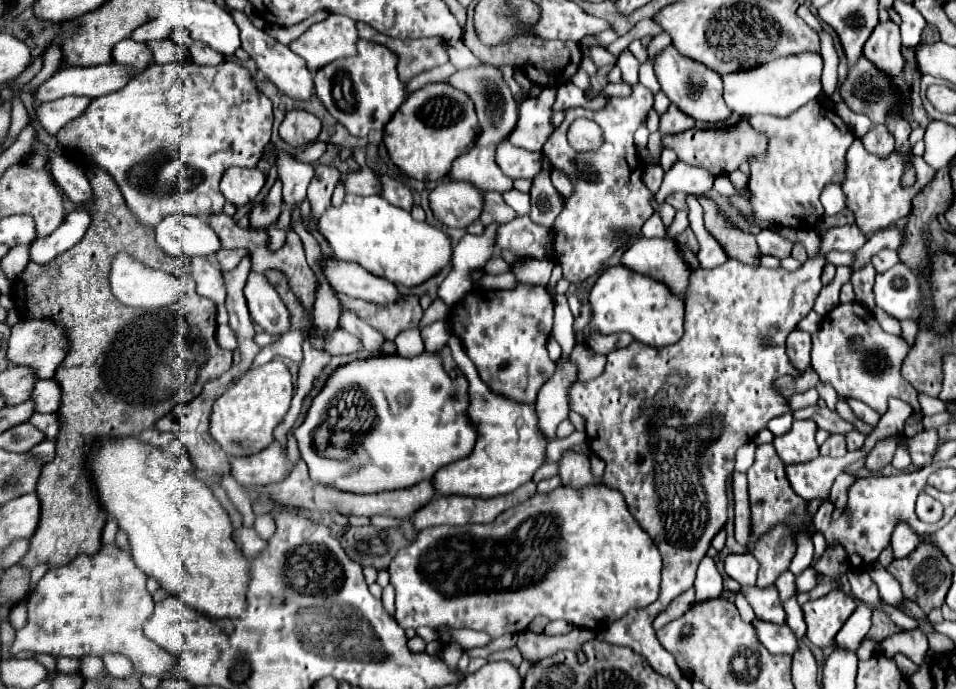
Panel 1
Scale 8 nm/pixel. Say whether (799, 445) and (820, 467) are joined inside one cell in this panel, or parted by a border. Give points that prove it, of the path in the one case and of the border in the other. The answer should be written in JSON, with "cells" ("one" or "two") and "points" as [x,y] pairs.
{"cells":"two","points":[[786,465],[795,465],[803,462],[810,462],[811,460],[818,458],[820,455]]}

